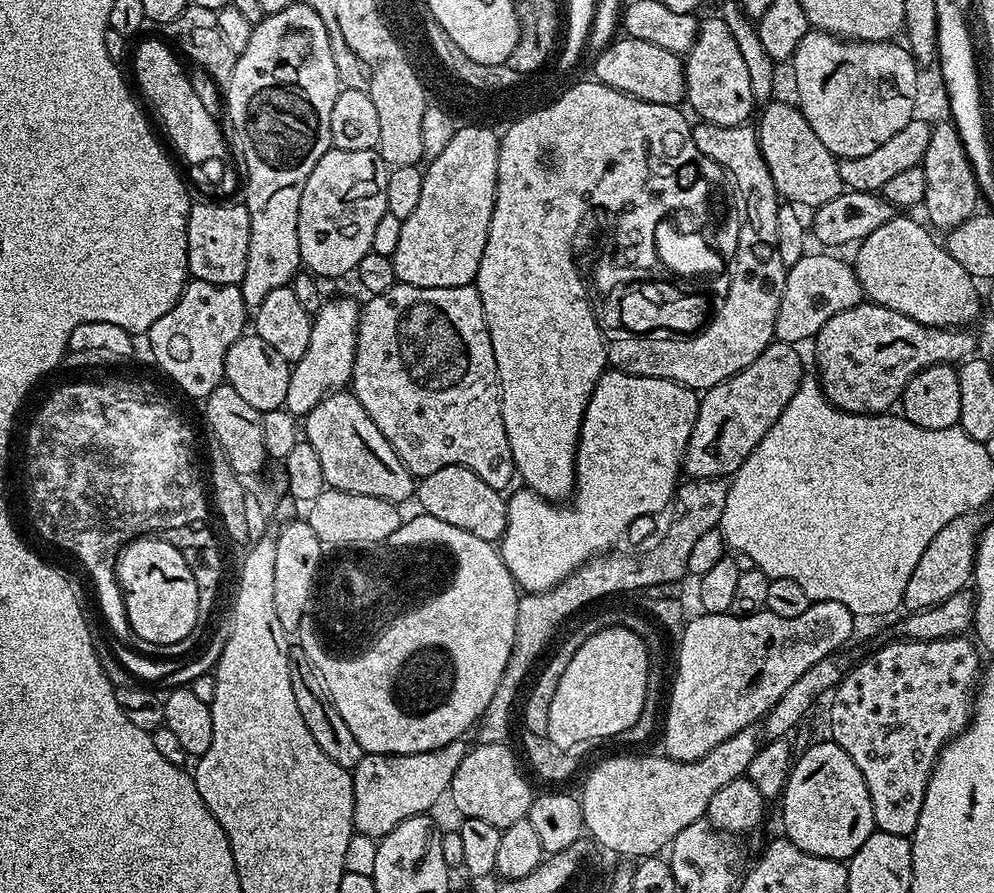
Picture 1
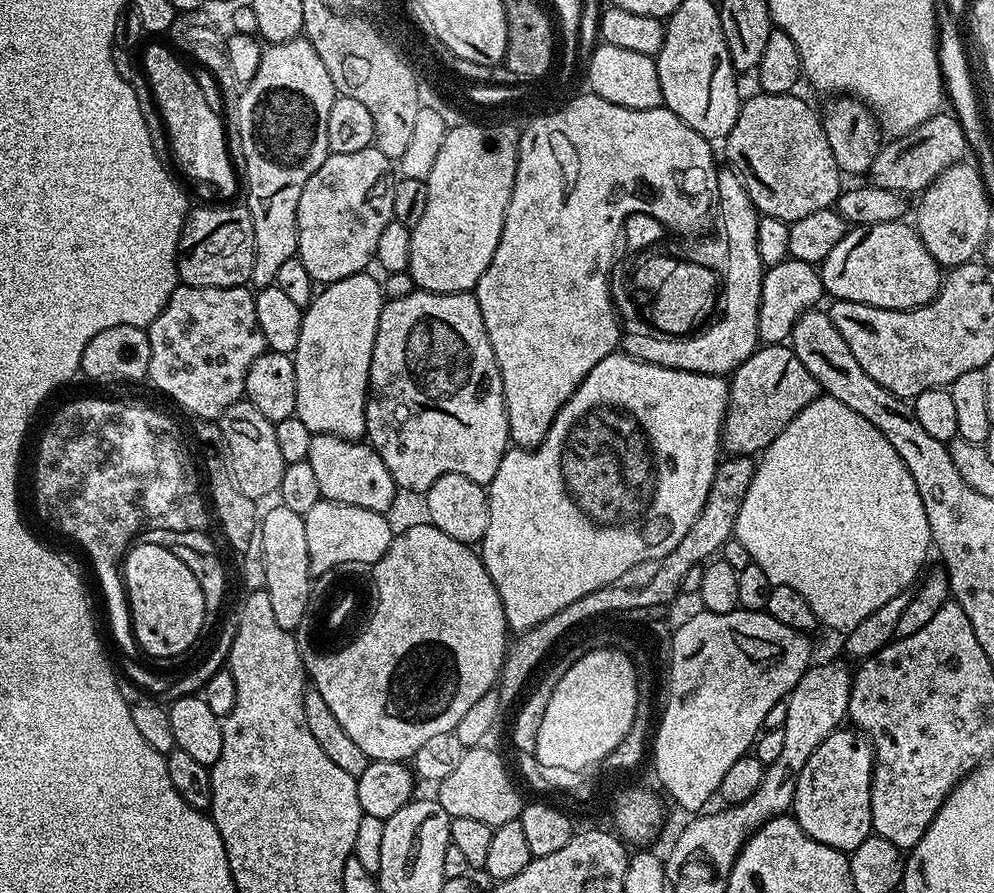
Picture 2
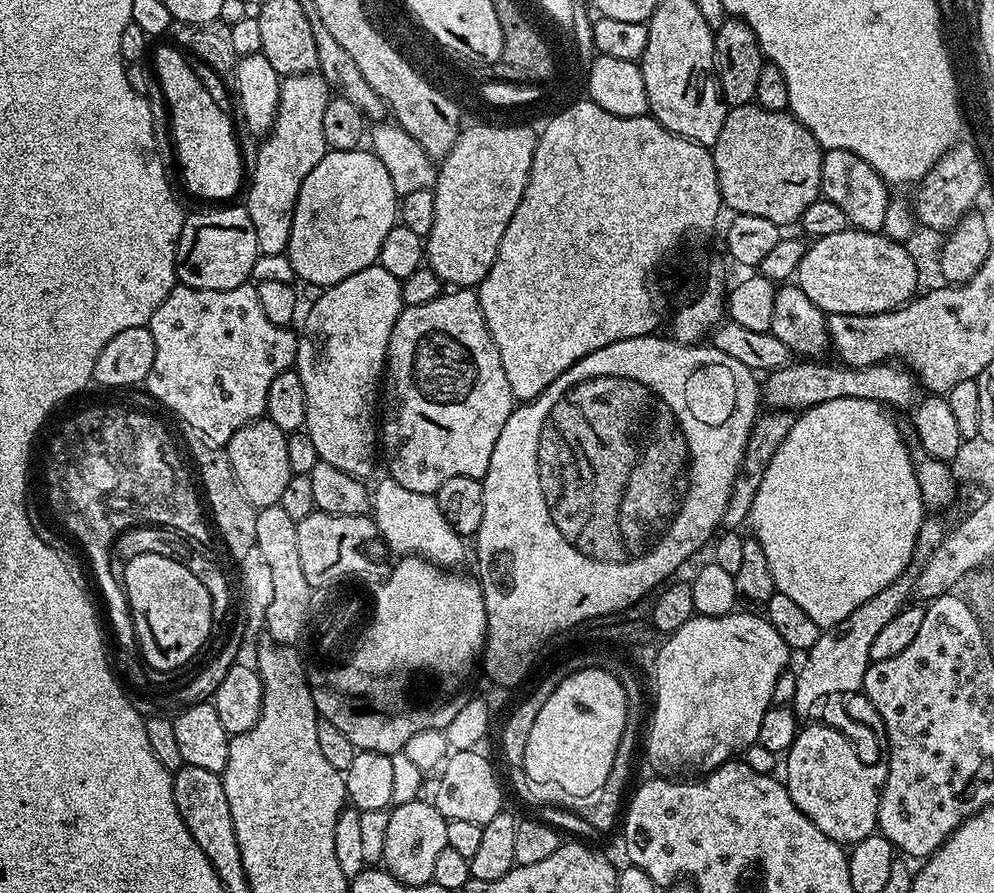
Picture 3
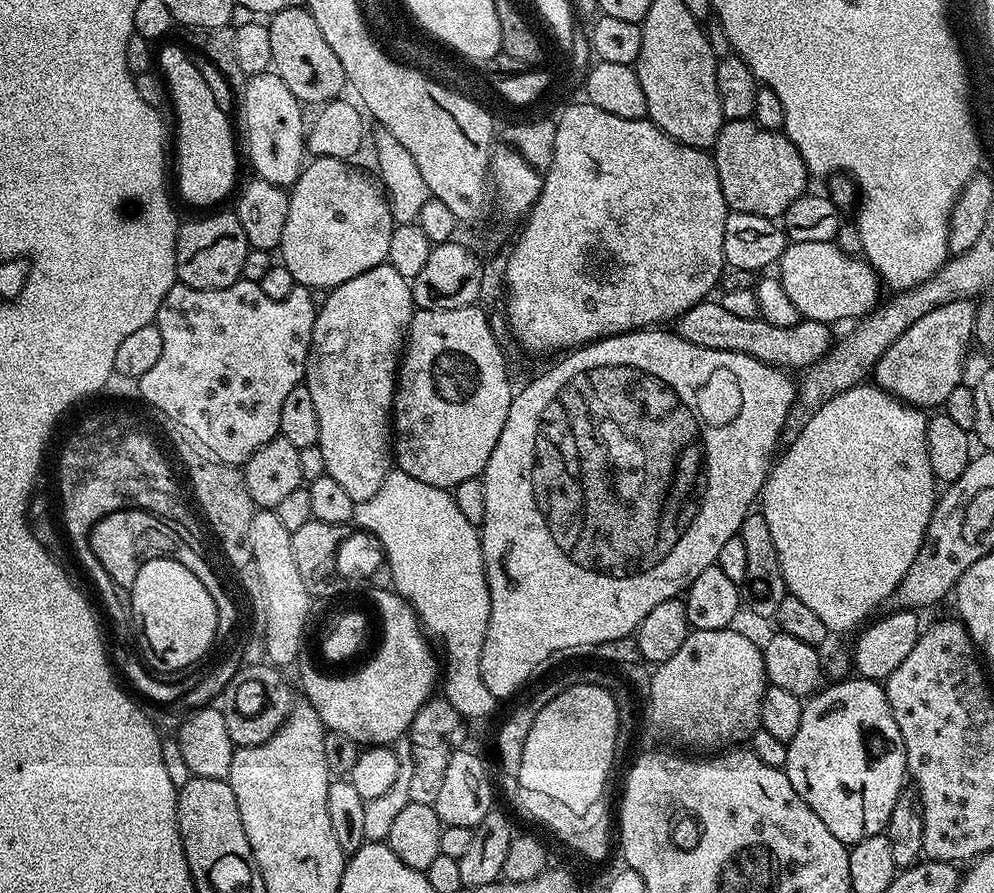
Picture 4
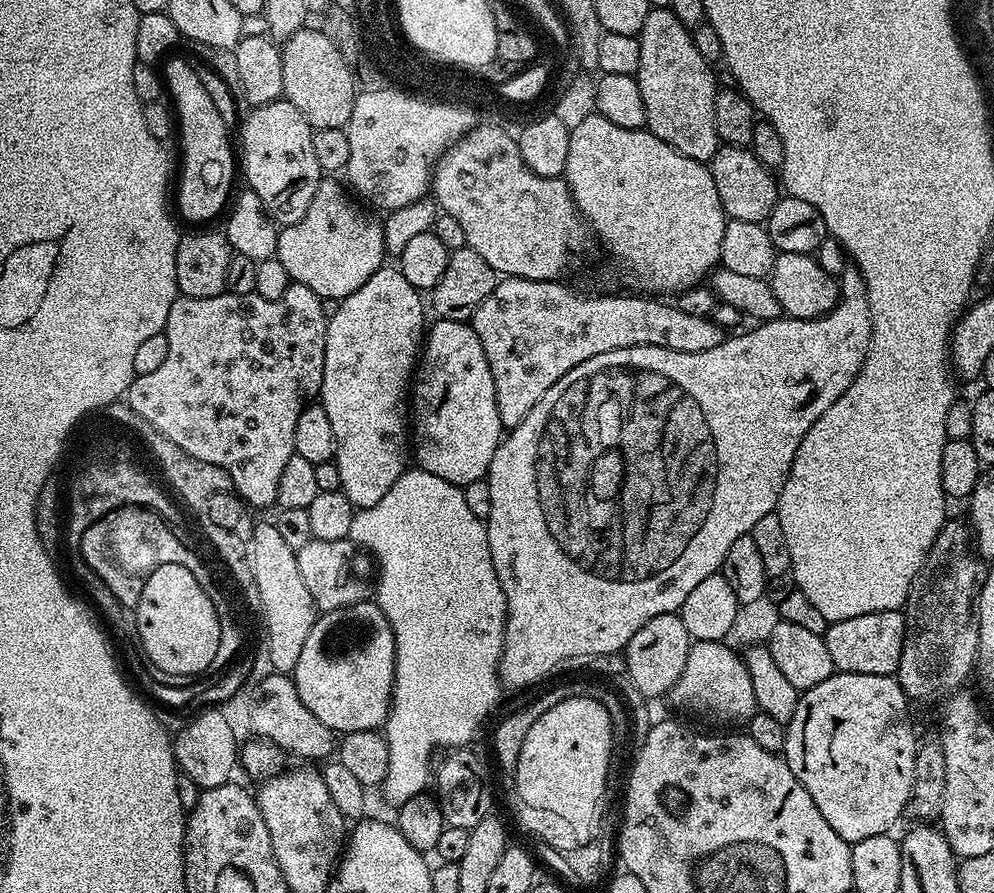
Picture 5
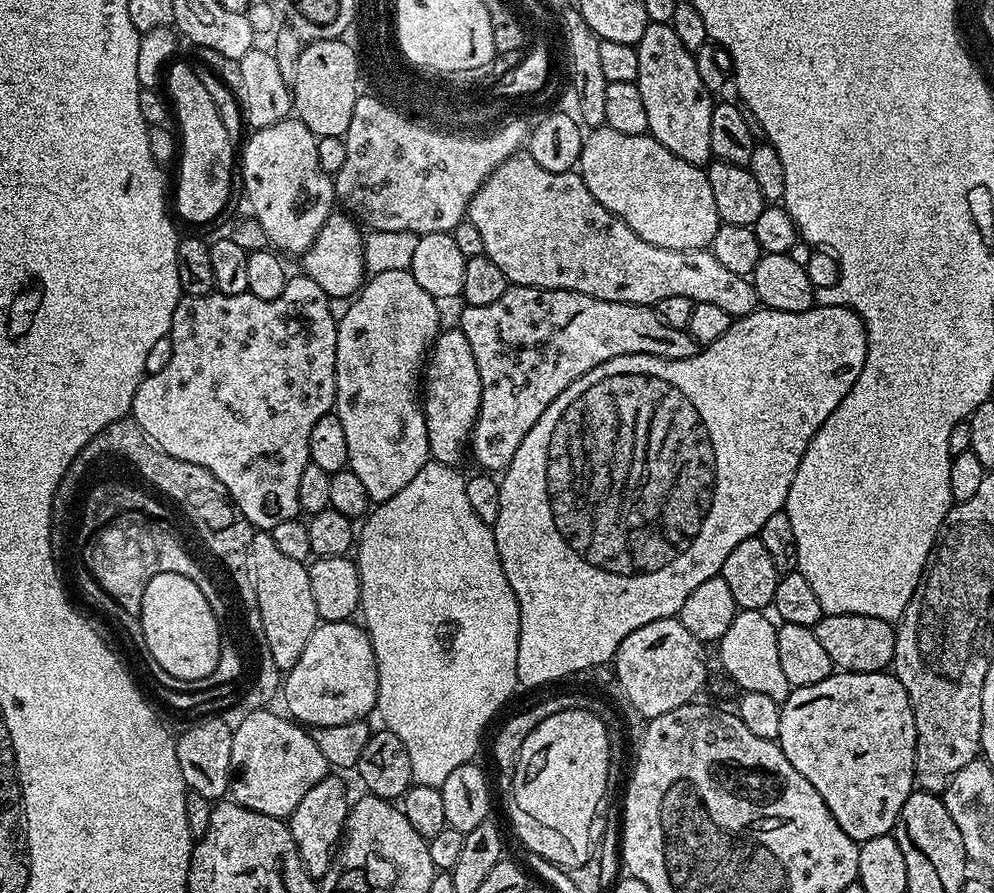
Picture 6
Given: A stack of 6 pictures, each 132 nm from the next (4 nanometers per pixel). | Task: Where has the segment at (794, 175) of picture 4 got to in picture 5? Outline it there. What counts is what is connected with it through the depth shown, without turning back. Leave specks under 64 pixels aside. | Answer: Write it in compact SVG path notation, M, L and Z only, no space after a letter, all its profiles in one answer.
M724 144L717 148L711 158L710 167L714 186L718 186L718 198L724 207L725 217L728 220L764 224L782 196L777 177L776 180L772 177L775 176L773 169L757 158L751 147L735 144Z

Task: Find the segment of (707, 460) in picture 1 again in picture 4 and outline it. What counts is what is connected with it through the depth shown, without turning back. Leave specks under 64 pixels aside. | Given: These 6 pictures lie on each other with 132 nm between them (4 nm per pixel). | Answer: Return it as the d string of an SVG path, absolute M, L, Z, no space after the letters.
M959 300L958 302L950 302L946 306L938 306L934 310L930 310L930 314L922 314L922 318L918 318L918 322L914 322L903 332L897 340L882 354L882 358L878 358L876 370L874 373L874 383L876 387L881 388L883 392L889 392L890 395L896 397L897 400L904 401L905 404L911 404L913 408L921 410L929 410L928 408L939 409L946 402L946 398L950 398L950 394L954 394L954 390L961 387L964 376L964 363L968 360L968 343L973 343L976 322L976 304L970 300Z

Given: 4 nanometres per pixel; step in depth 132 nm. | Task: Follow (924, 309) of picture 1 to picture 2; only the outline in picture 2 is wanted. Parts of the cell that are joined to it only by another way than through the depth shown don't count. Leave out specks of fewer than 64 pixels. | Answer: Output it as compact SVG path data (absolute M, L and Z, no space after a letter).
M882 222L874 226L852 226L830 254L826 254L818 265L820 280L824 283L825 293L837 300L862 302L879 308L920 308L931 304L940 293L942 269L932 257L930 250L922 242L915 227L908 222Z

